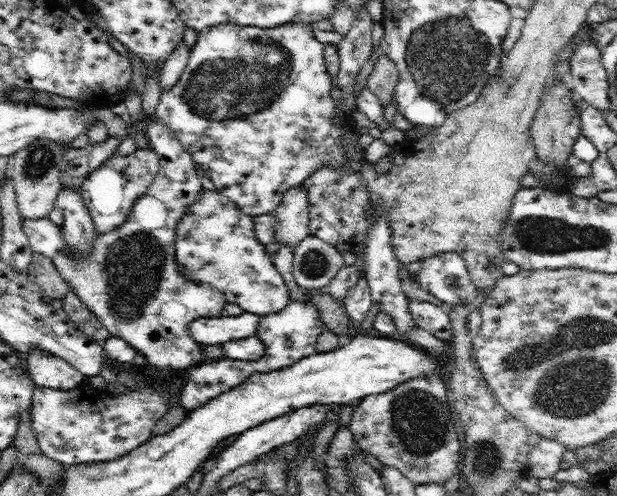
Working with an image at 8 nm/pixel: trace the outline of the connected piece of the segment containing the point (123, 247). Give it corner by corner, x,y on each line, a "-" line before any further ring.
150,120
147,124
147,135
151,149
159,155
158,174
155,174
148,192
140,197
132,207
131,214
123,225
109,233
98,233
92,248
81,257
72,257
65,249
64,235
59,225
50,218
26,220
22,218
22,229
30,241
33,252
51,258
62,278
69,284
80,300
93,312
93,315
103,324
109,334
125,340
136,349
137,354
147,360
147,368
155,371
178,372
185,374
192,366
205,362
202,355
202,345
192,339
188,326
196,318
207,316
216,318
222,315
228,299
219,290
210,285
200,285
180,273
176,264
176,226
190,206
200,199
205,189
198,179
196,163
192,155
180,144
173,132
159,120

